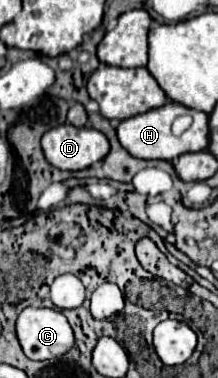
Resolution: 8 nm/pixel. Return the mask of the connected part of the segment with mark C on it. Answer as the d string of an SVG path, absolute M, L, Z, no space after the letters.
M25 308L17 320L17 338L29 360L59 358L75 342L67 318L51 308Z

